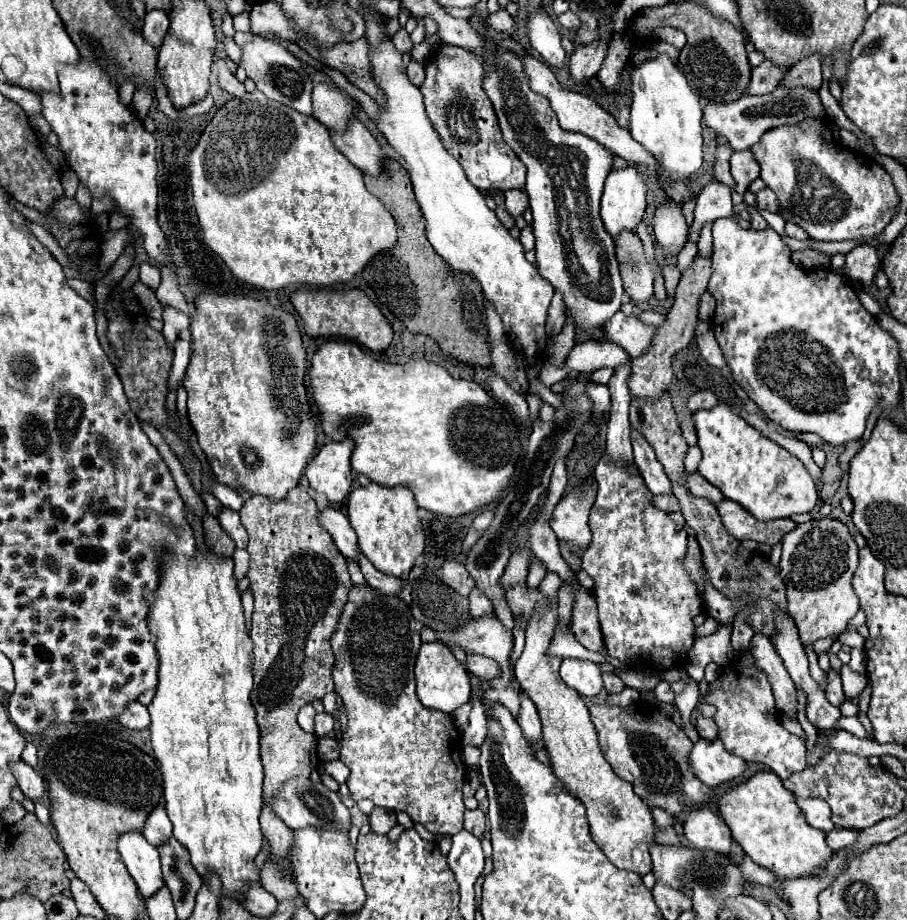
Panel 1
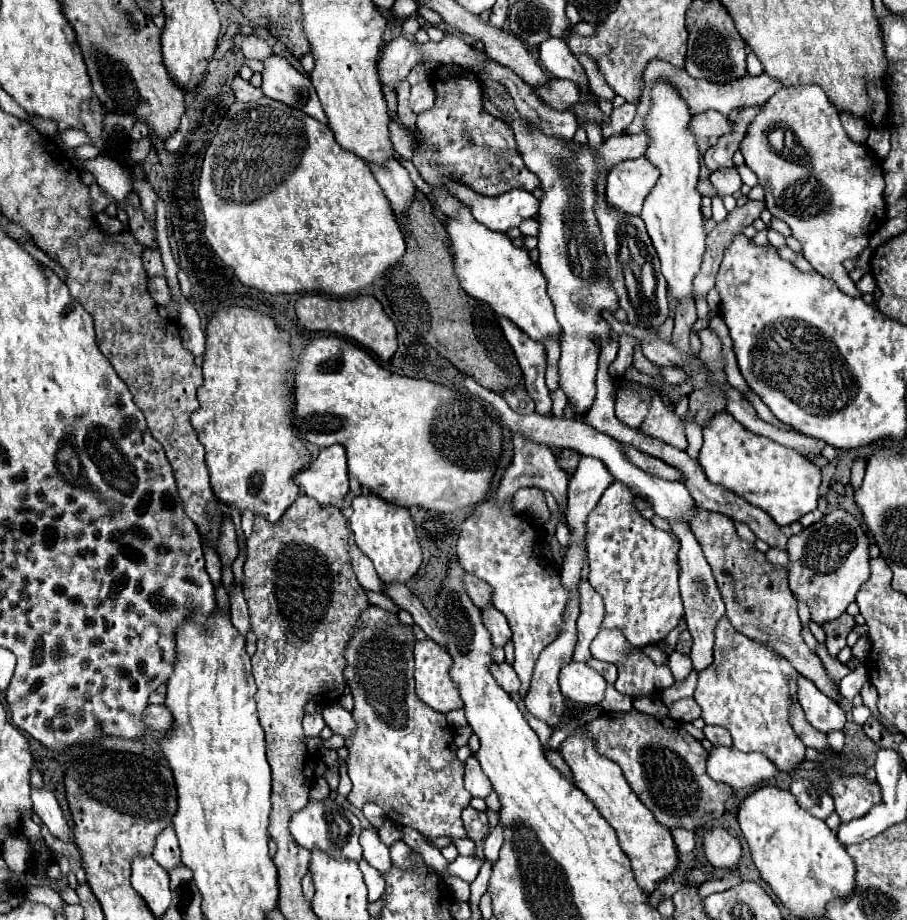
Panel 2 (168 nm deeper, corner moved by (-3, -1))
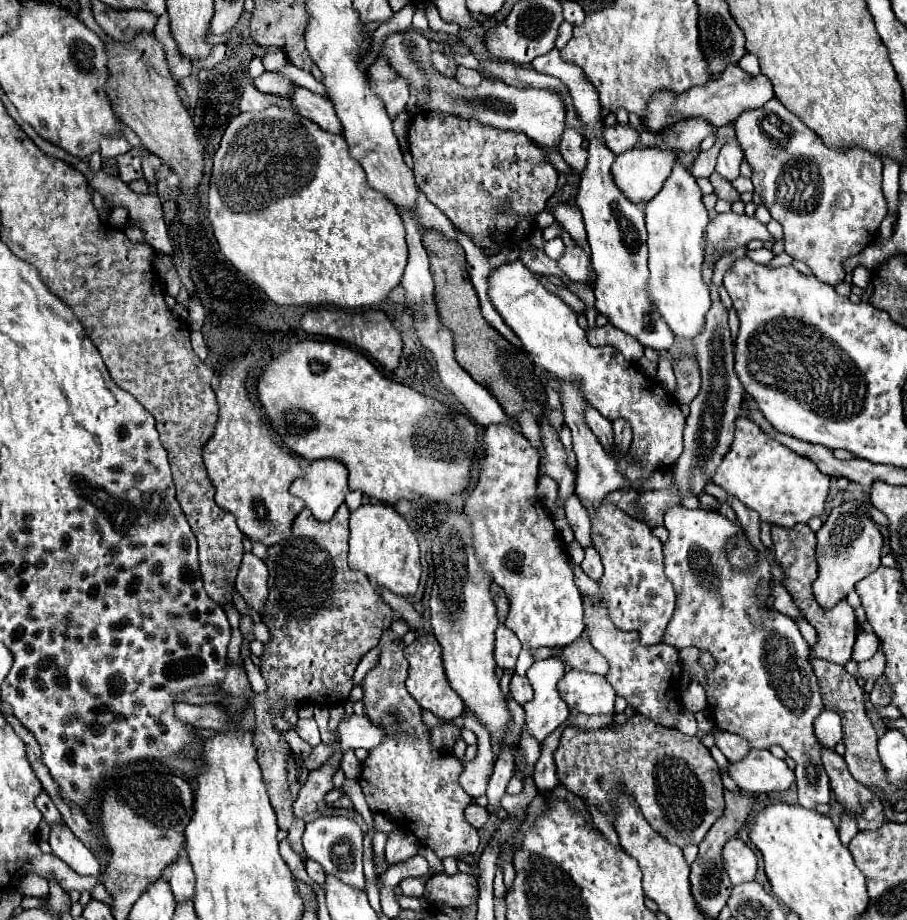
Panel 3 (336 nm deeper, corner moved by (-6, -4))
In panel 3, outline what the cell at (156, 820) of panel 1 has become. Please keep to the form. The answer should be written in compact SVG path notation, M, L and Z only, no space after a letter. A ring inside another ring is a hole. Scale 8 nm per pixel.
M178 857L170 869L168 869L168 883L172 887L172 893L174 893L174 899L176 903L184 903L184 901L192 901L194 897L194 883L196 883L196 877L194 877L194 871L192 871L192 865L188 863L186 857Z

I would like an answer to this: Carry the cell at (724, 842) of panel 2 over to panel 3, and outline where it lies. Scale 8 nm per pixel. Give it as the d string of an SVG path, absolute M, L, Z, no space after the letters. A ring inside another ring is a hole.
M732 839L730 843L724 845L724 869L728 871L732 885L752 881L758 869L756 863L758 863L756 853L744 841Z

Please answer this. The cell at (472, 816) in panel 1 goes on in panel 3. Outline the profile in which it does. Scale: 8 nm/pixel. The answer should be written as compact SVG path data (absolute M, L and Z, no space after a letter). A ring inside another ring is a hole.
M470 803L470 805L464 809L464 817L466 817L466 821L468 821L472 827L480 829L480 827L488 821L488 811L486 811L486 807L480 807L480 805L476 805L476 803Z

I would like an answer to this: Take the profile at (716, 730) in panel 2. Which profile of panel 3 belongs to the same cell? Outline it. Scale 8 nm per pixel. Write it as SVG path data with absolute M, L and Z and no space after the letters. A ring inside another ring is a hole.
M712 731L714 737L716 737L716 747L726 755L728 761L738 761L738 759L744 759L752 747L750 743L746 743L746 739L738 737L738 735L732 735L732 733L724 733L724 731Z

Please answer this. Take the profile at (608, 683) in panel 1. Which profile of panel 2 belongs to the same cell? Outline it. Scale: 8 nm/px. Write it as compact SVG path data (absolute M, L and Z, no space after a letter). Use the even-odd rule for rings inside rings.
M591 658L587 664L591 668L595 668L609 684L615 684L615 680L617 680L617 668L615 668L615 664L611 664L611 662L599 662L595 658Z

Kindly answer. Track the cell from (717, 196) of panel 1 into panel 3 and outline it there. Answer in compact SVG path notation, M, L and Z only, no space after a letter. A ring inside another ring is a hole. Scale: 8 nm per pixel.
M730 139L724 143L724 147L720 147L720 153L718 153L718 163L716 163L716 171L720 175L724 175L728 181L734 181L740 173L738 173L738 167L742 163L744 155L742 155L742 149L738 145L736 139Z

